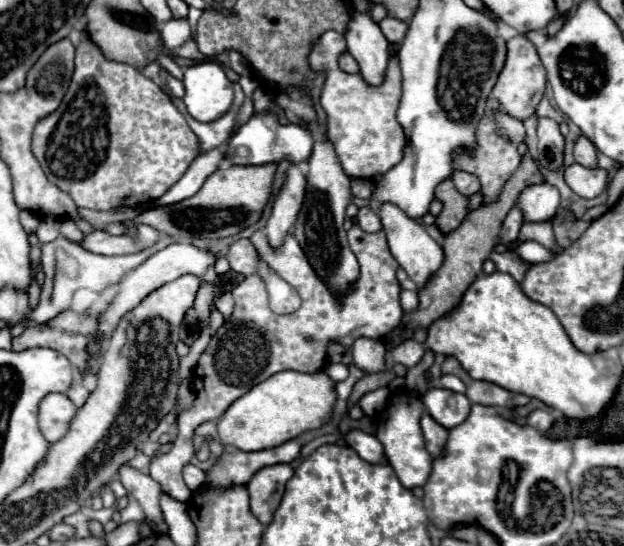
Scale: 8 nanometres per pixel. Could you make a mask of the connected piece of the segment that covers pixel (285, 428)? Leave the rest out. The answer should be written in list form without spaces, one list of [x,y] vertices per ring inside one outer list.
[[[280,371],[268,377],[264,383],[252,387],[252,391],[236,399],[224,411],[224,415],[218,419],[218,437],[224,445],[232,445],[240,451],[262,451],[278,447],[308,429],[318,429],[324,425],[330,419],[334,401],[334,383],[324,371],[318,371],[316,375]]]

